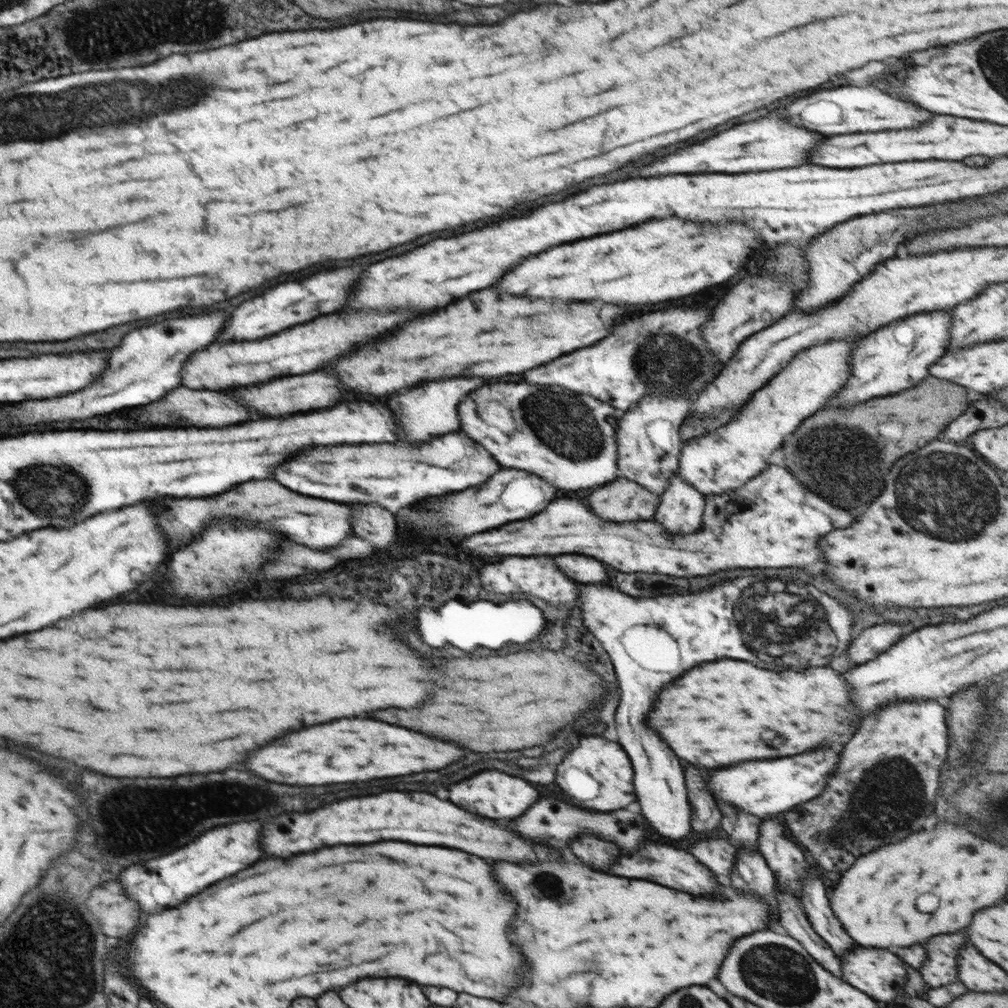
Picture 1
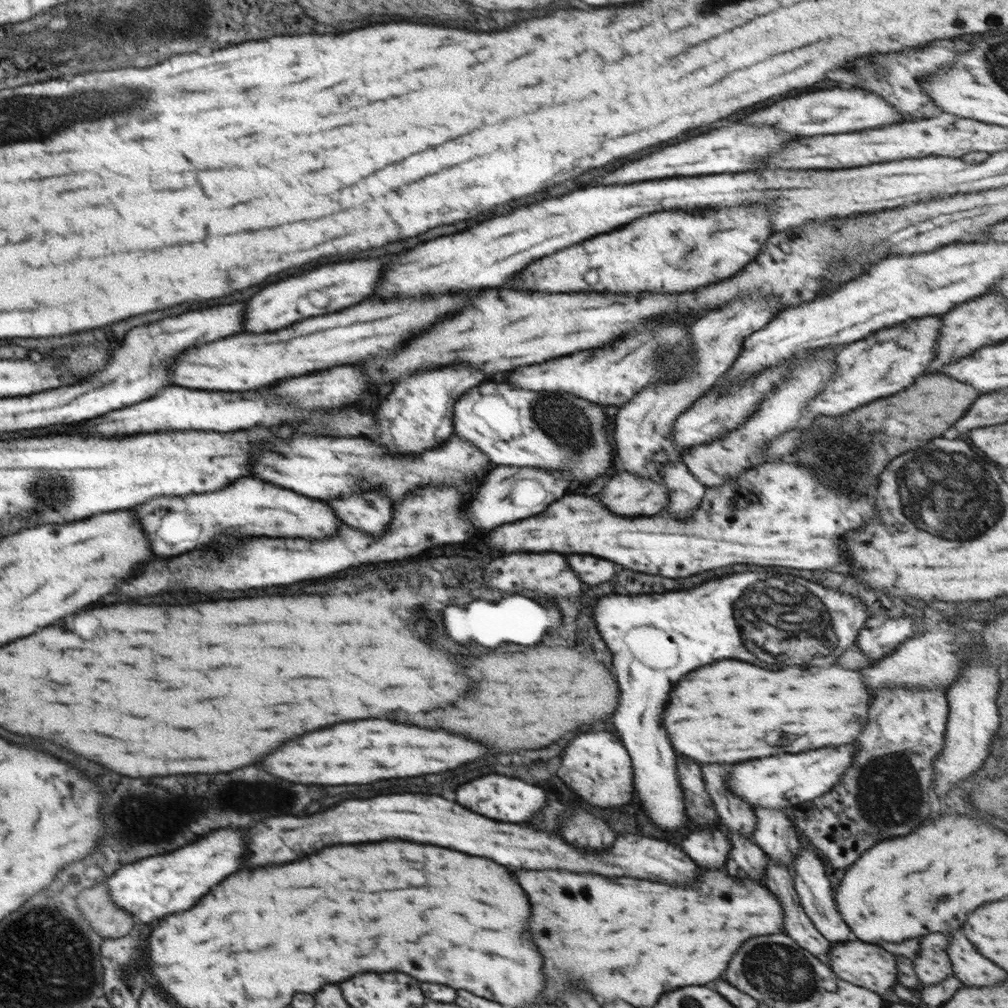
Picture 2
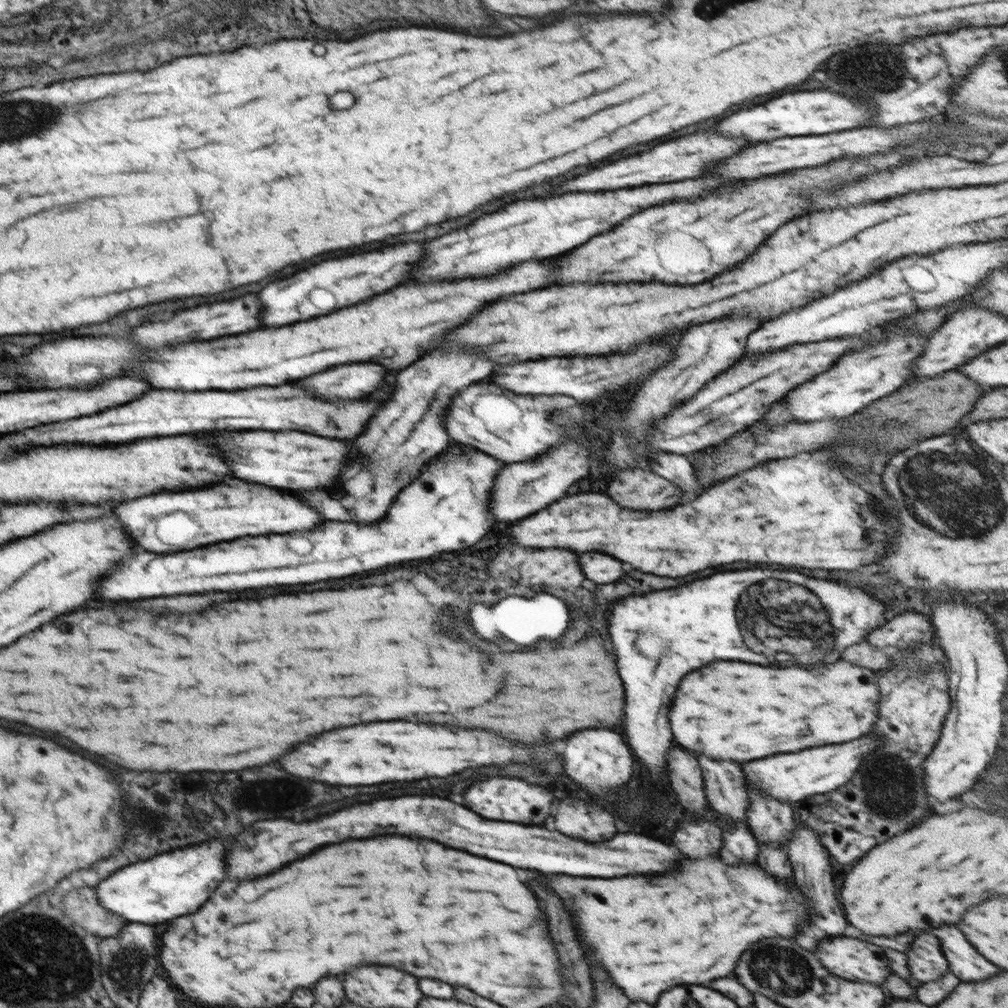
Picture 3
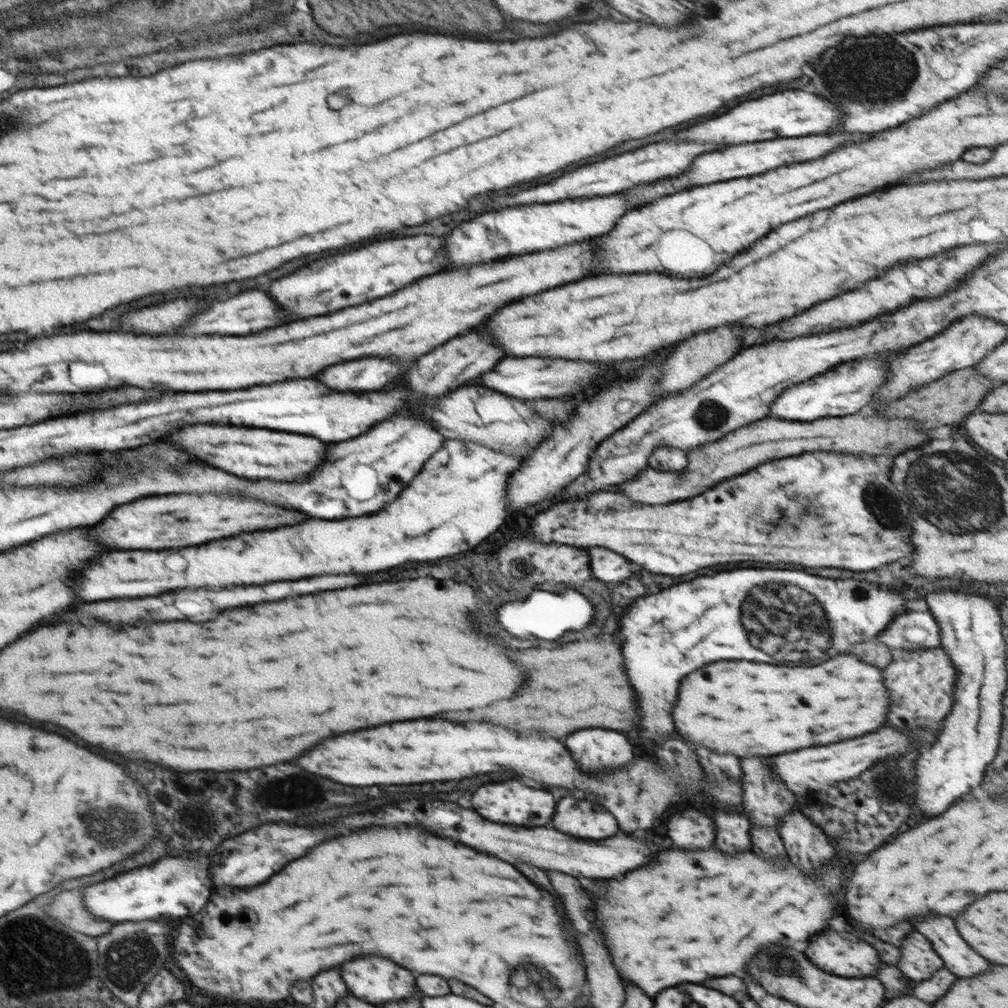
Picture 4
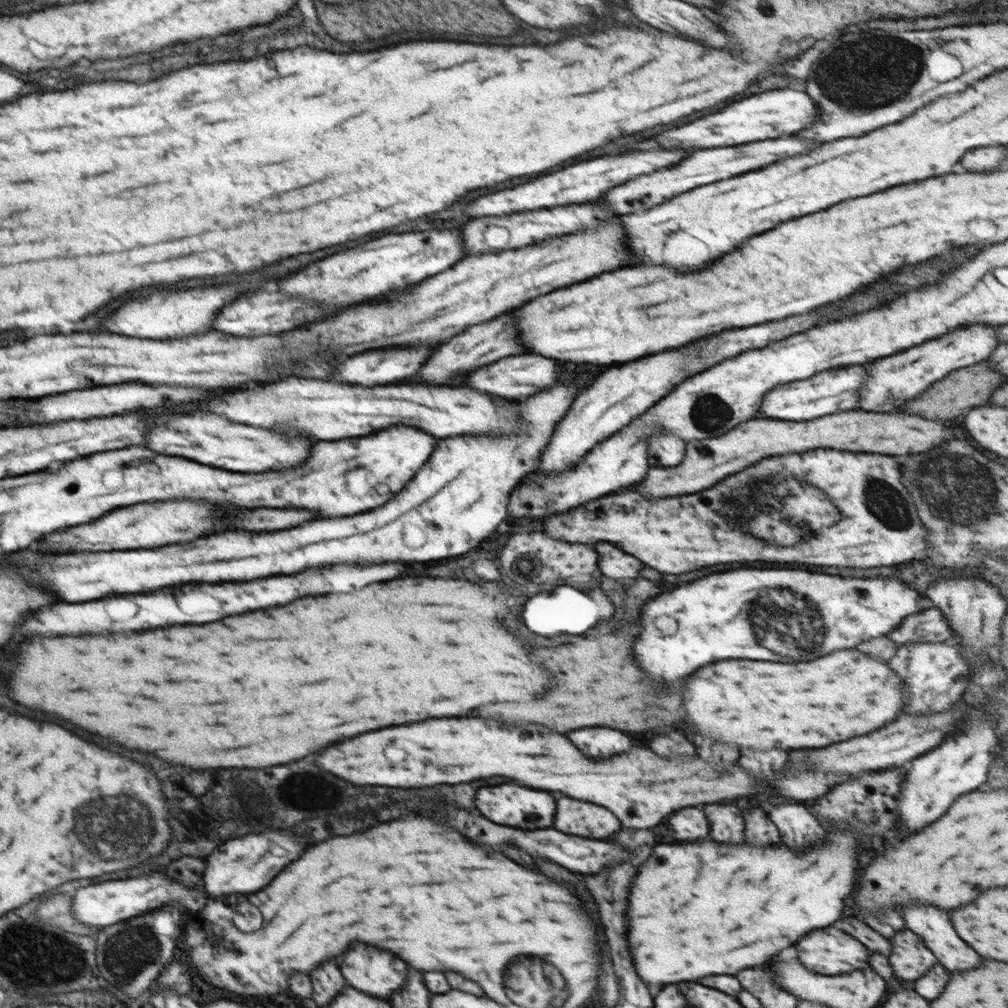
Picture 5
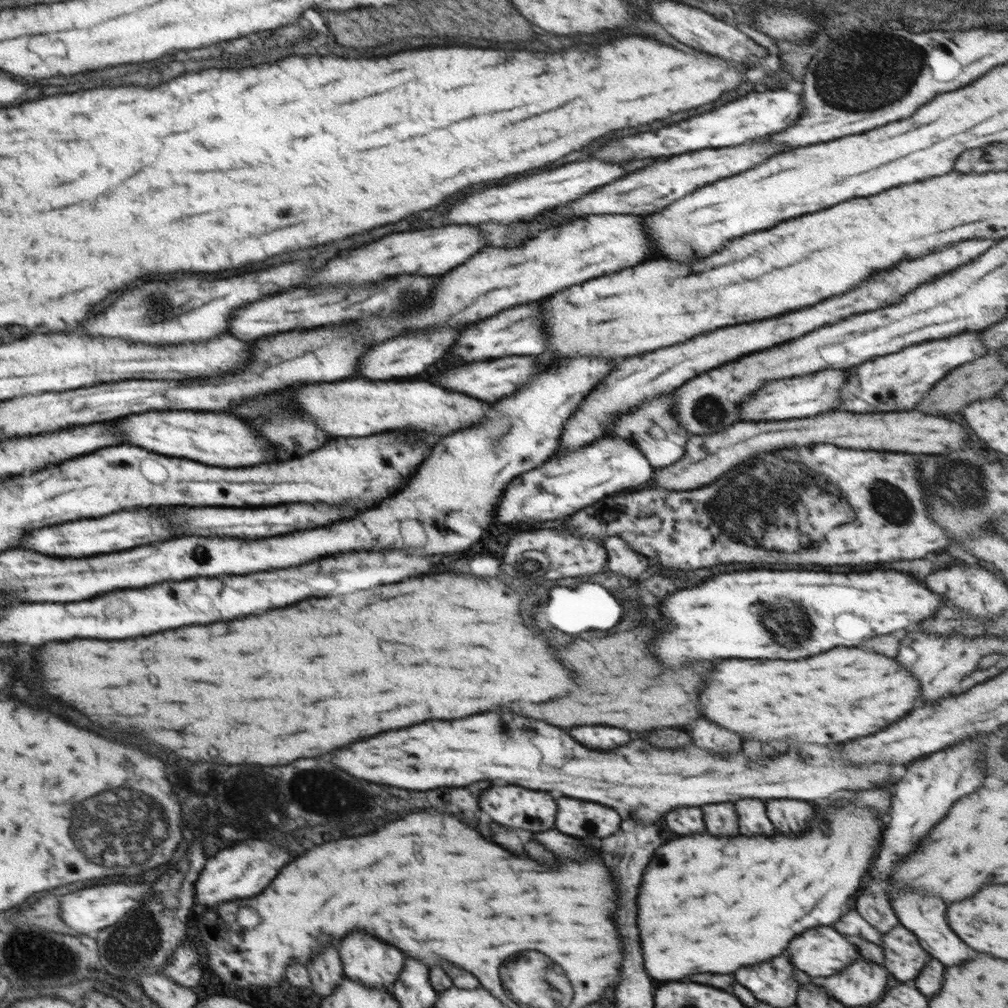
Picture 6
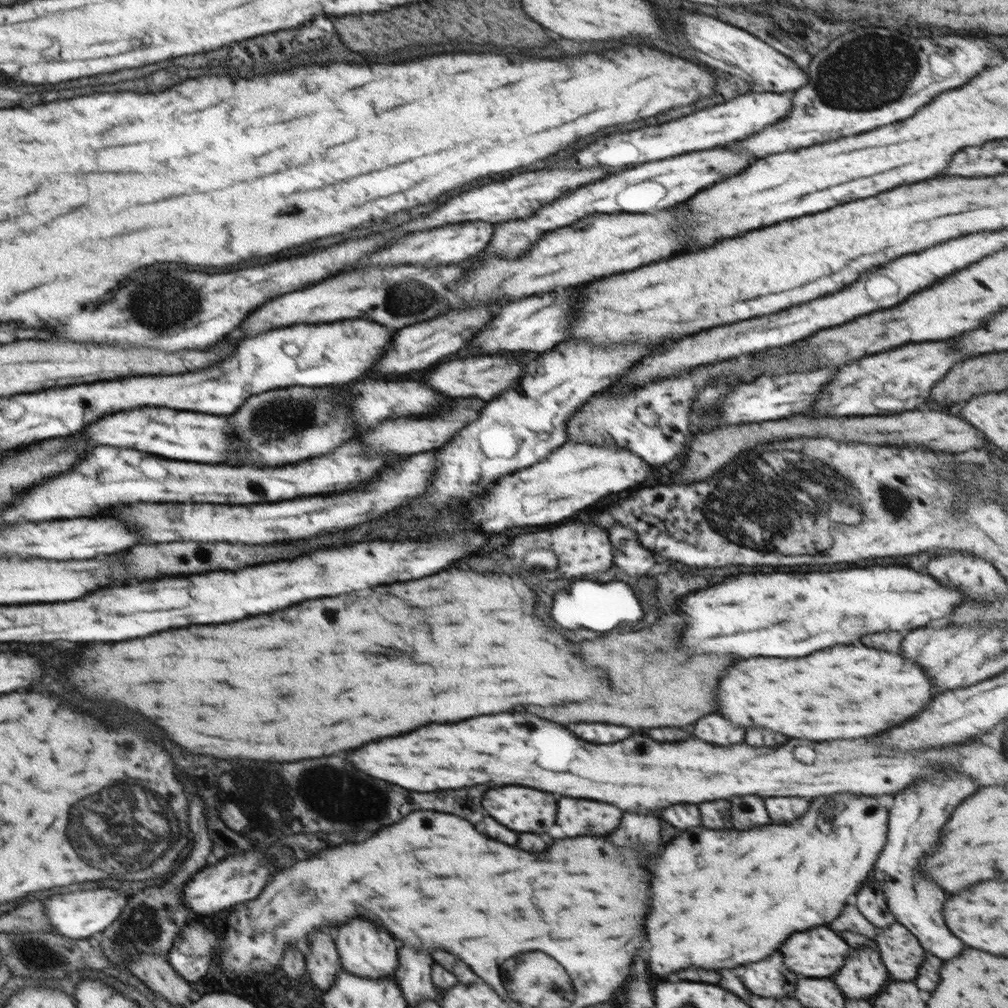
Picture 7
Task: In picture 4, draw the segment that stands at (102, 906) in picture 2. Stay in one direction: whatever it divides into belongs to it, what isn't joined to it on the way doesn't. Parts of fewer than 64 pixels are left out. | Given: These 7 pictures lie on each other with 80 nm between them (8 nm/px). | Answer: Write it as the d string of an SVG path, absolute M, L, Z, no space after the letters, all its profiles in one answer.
M68 890L60 892L52 904L48 906L48 914L54 918L60 918L66 926L72 930L86 934L86 936L100 936L110 932L114 922L108 922L103 918L96 918L83 903L80 890Z

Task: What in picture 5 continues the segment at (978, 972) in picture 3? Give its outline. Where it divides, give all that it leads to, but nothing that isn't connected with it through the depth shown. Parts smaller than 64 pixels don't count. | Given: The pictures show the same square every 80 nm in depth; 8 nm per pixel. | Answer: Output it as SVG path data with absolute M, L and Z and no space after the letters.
M908 904L908 906L902 906L900 908L902 916L904 916L904 922L906 922L906 928L910 928L912 932L916 932L924 944L932 950L932 954L938 958L938 962L942 962L948 970L968 970L968 968L974 968L980 964L980 956L970 948L966 946L966 942L962 942L958 938L958 934L954 932L954 926L948 918L948 912L946 910L940 910L938 906L930 906L930 904Z

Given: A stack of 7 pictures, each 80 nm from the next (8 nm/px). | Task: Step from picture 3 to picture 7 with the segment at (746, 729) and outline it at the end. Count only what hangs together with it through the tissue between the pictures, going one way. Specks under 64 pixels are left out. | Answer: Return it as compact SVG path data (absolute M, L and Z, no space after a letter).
M832 646L830 650L820 650L806 658L750 658L738 660L730 670L726 670L718 686L720 714L730 722L750 728L762 726L786 734L788 738L808 738L814 742L840 740L840 738L862 738L870 734L894 728L918 712L920 706L932 700L932 680L916 662L902 660L900 654L890 654L884 650L874 650L866 646Z

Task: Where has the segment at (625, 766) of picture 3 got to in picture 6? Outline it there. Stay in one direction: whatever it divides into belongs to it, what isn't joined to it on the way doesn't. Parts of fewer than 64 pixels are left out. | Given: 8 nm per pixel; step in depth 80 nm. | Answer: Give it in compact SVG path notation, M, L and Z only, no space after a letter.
M578 726L570 728L570 736L580 740L580 744L596 750L610 750L630 742L630 734L626 730L612 726Z

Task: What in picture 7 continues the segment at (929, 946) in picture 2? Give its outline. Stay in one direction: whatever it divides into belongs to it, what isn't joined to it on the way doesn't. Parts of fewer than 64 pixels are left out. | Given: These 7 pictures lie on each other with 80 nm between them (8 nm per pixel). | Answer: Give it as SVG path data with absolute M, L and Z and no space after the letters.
M898 921L878 930L874 942L881 959L896 981L916 978L916 968L924 960L924 950L917 938Z

